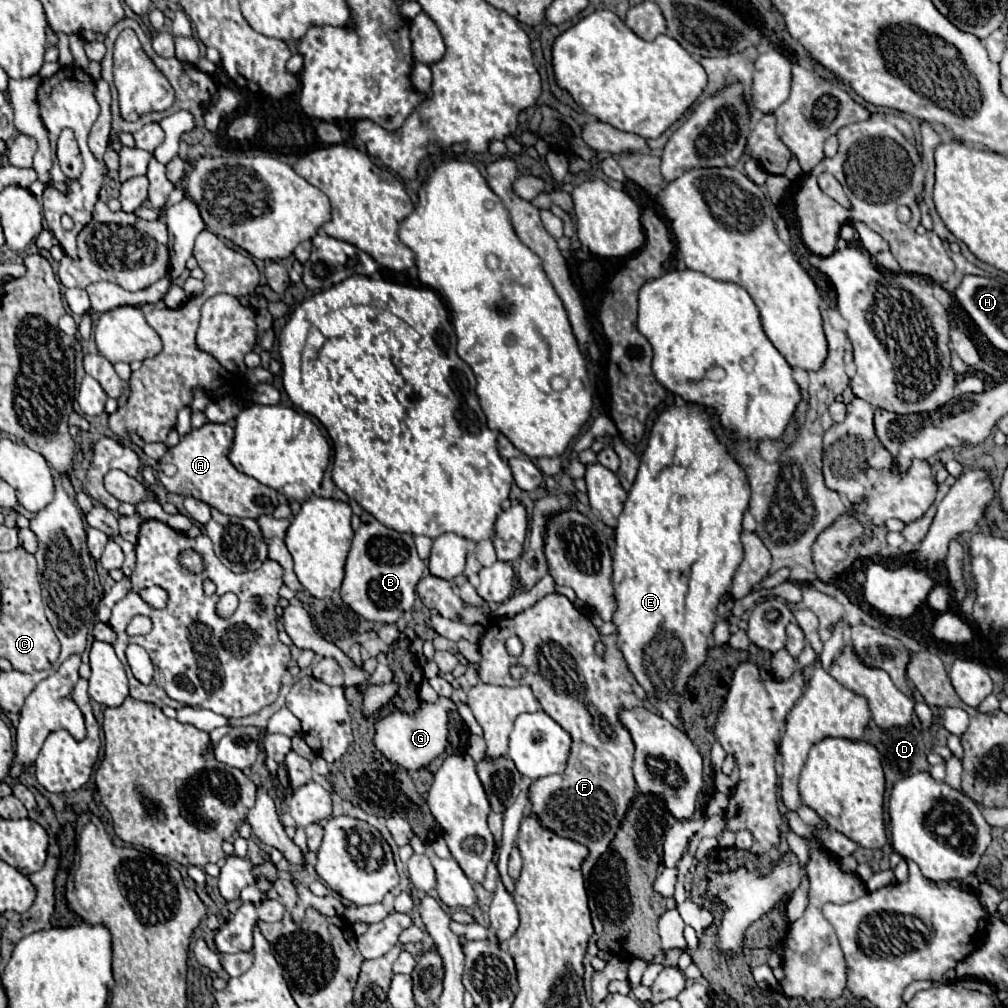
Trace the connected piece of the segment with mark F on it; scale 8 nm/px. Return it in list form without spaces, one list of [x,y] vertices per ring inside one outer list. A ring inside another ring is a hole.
[[[550,593],[512,619],[496,619],[494,625],[498,627],[498,633],[484,635],[480,643],[482,683],[502,687],[528,685],[542,709],[572,737],[568,767],[562,781],[534,781],[528,789],[528,813],[538,817],[546,829],[560,837],[568,837],[588,847],[588,857],[582,861],[582,874],[588,881],[596,859],[608,849],[630,803],[640,795],[632,775],[634,743],[618,721],[618,709],[634,709],[638,697],[624,671],[616,641],[606,641],[588,615],[580,613],[564,595]],[[512,635],[520,637],[524,645],[520,657],[512,657],[504,647],[504,641]],[[598,641],[606,647],[604,657],[594,649]],[[514,663],[522,663],[528,669],[528,677],[514,681],[508,675],[508,667]]]

